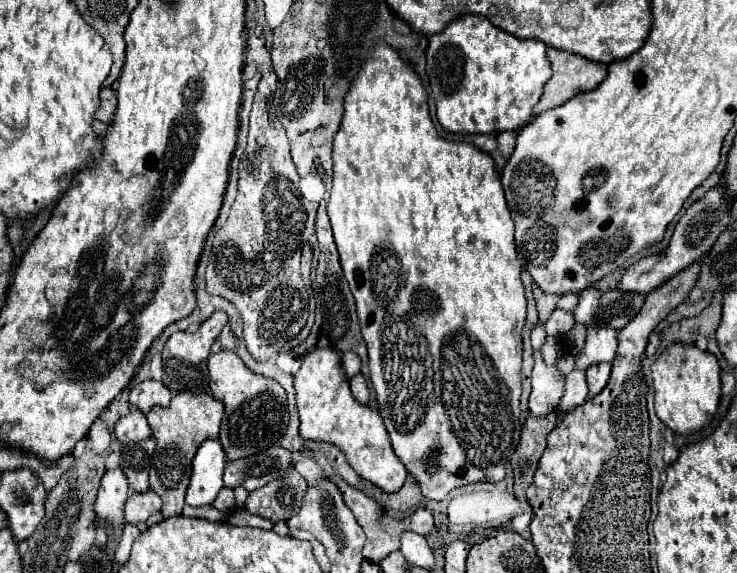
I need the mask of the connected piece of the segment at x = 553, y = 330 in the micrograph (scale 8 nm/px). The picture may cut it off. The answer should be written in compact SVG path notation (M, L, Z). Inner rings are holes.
M555 310L551 318L545 324L545 332L548 336L561 337L565 335L575 324L575 318L571 312L565 310Z

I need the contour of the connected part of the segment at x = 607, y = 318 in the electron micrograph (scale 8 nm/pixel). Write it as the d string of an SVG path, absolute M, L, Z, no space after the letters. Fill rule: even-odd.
M623 290L605 292L601 296L593 322L597 326L611 326L619 330L641 310L643 302L645 296L637 292L623 292Z

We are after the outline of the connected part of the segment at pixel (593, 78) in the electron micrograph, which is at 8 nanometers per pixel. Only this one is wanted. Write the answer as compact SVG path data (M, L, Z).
M547 50L547 56L553 66L553 76L543 88L543 96L533 108L535 114L541 114L549 108L561 106L565 100L573 98L579 92L595 90L607 78L607 66L581 58L577 54Z

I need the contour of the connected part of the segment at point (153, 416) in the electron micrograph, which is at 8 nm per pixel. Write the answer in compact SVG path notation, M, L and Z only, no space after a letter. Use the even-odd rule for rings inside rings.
M181 392L177 394L167 408L155 406L149 410L147 420L151 426L151 432L157 440L153 466L151 466L151 488L163 498L165 506L161 510L163 518L179 516L185 504L185 492L191 478L191 462L193 454L197 452L197 446L205 442L207 438L217 438L219 424L223 418L223 402L209 396L209 394L189 394Z

